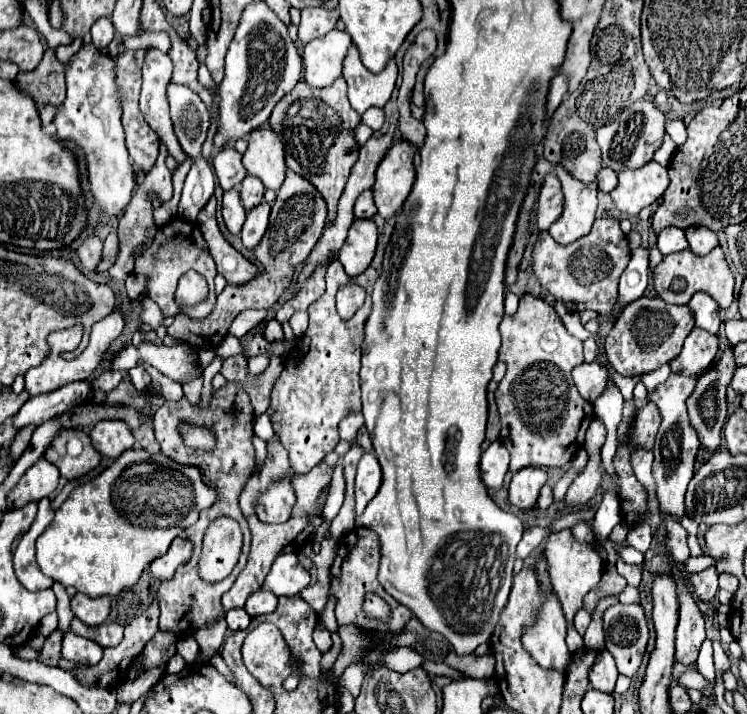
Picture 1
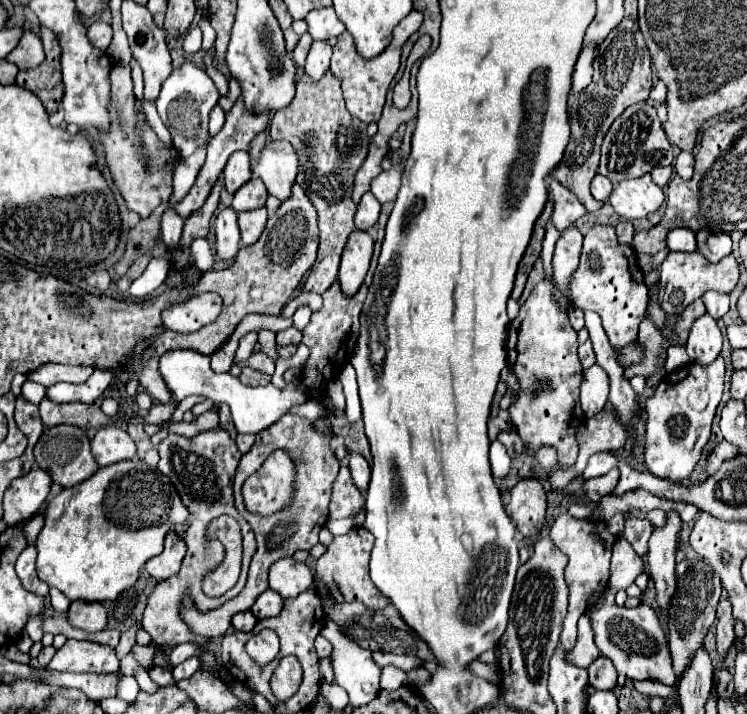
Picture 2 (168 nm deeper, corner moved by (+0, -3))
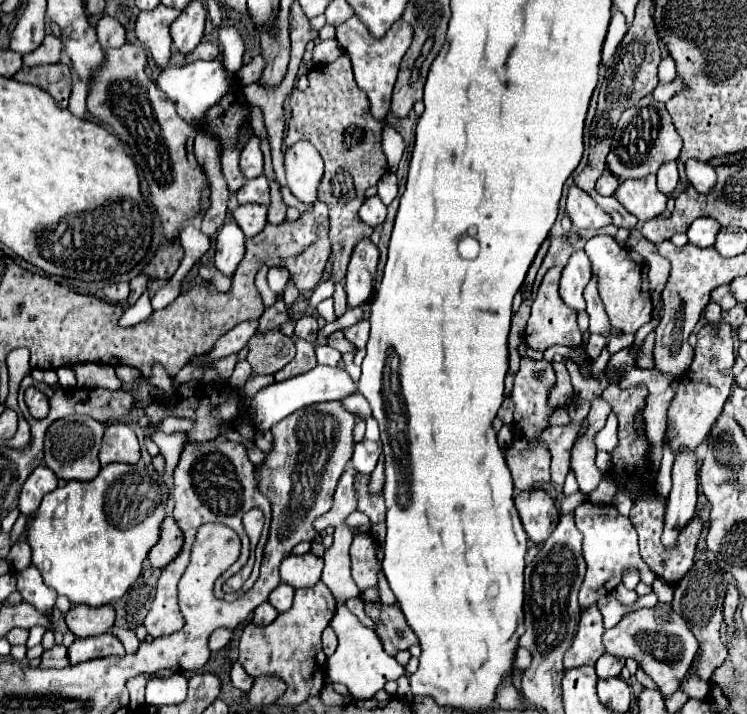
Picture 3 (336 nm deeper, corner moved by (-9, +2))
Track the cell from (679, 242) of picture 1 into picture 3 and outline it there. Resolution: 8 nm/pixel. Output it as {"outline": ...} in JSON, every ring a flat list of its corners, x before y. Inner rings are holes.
{"outline":[[696,218,686,234,688,234,688,238,690,238,690,242,694,246,708,248,708,246,714,246,718,230,720,230,720,224,716,220,712,220,712,218]]}

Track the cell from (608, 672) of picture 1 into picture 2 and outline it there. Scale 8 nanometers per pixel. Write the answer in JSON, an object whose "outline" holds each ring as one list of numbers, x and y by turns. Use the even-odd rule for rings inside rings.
{"outline":[[597,657,591,665,589,665,589,685,593,689,603,689,603,691,611,691,617,685,617,671,613,667,613,663,607,657]]}

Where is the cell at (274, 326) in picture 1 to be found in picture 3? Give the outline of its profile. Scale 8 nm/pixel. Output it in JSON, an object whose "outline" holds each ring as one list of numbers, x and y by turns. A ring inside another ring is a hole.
{"outline":[[302,316,302,318,298,318,294,334,296,334,298,338,304,338,304,340,308,340,308,342,314,342,314,340,316,340,316,334,318,334,318,322,316,322,316,318,312,318,312,316]]}

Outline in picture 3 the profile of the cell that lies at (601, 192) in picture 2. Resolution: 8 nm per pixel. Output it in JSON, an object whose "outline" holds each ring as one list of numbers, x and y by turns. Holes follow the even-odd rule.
{"outline":[[606,170,600,178,598,178,598,182,596,182,596,190,598,190,598,194,602,194,602,196,612,196,614,194,614,190,618,188,618,178,610,172,610,170]]}

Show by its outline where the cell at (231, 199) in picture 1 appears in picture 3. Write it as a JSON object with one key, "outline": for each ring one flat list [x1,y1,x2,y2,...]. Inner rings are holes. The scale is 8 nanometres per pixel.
{"outline":[[228,222,220,228,216,236,216,256,214,256,214,266,224,274,232,276,234,270,238,268,240,260,244,258,244,234,236,226,236,222]]}

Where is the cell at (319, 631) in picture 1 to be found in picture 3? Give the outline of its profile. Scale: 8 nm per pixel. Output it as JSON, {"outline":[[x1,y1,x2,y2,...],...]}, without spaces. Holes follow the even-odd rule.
{"outline":[[330,626,322,632,322,644,324,644,324,654,326,656,334,654,334,650,338,646,338,640,336,640,336,634,334,634,334,630]]}

